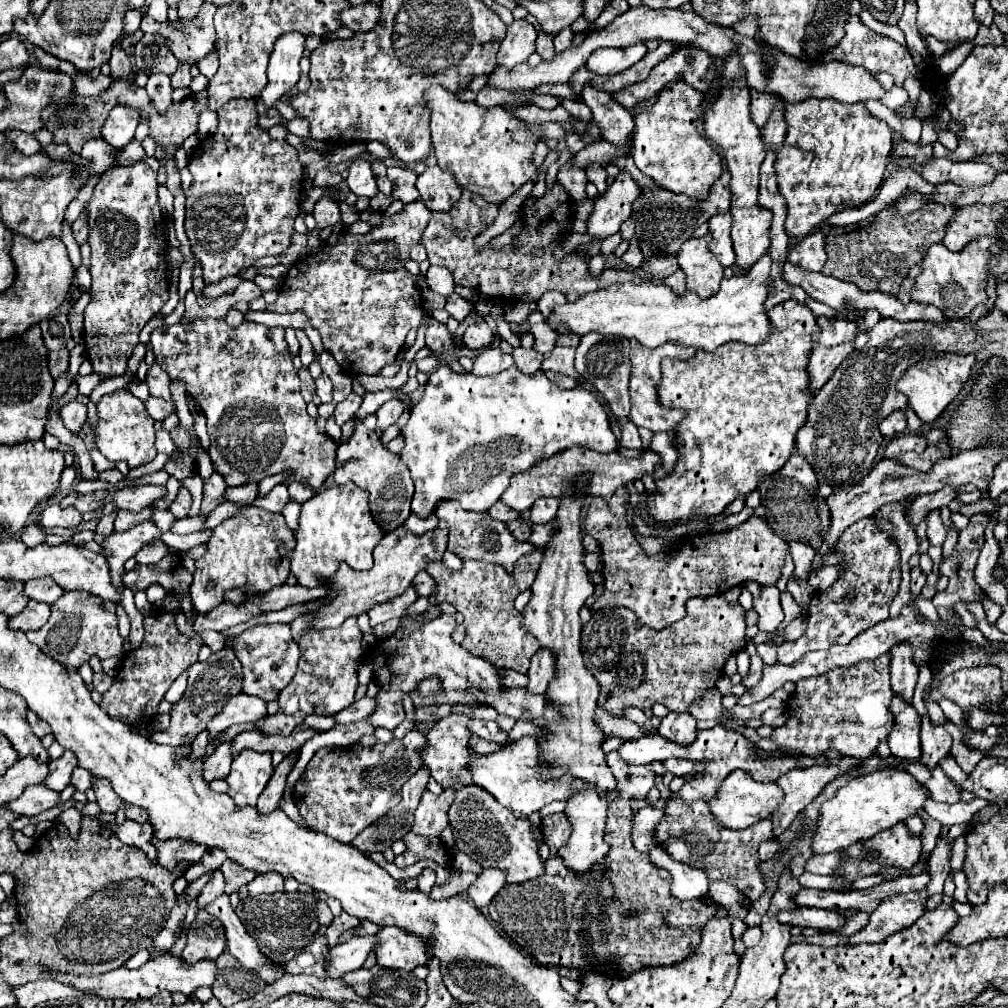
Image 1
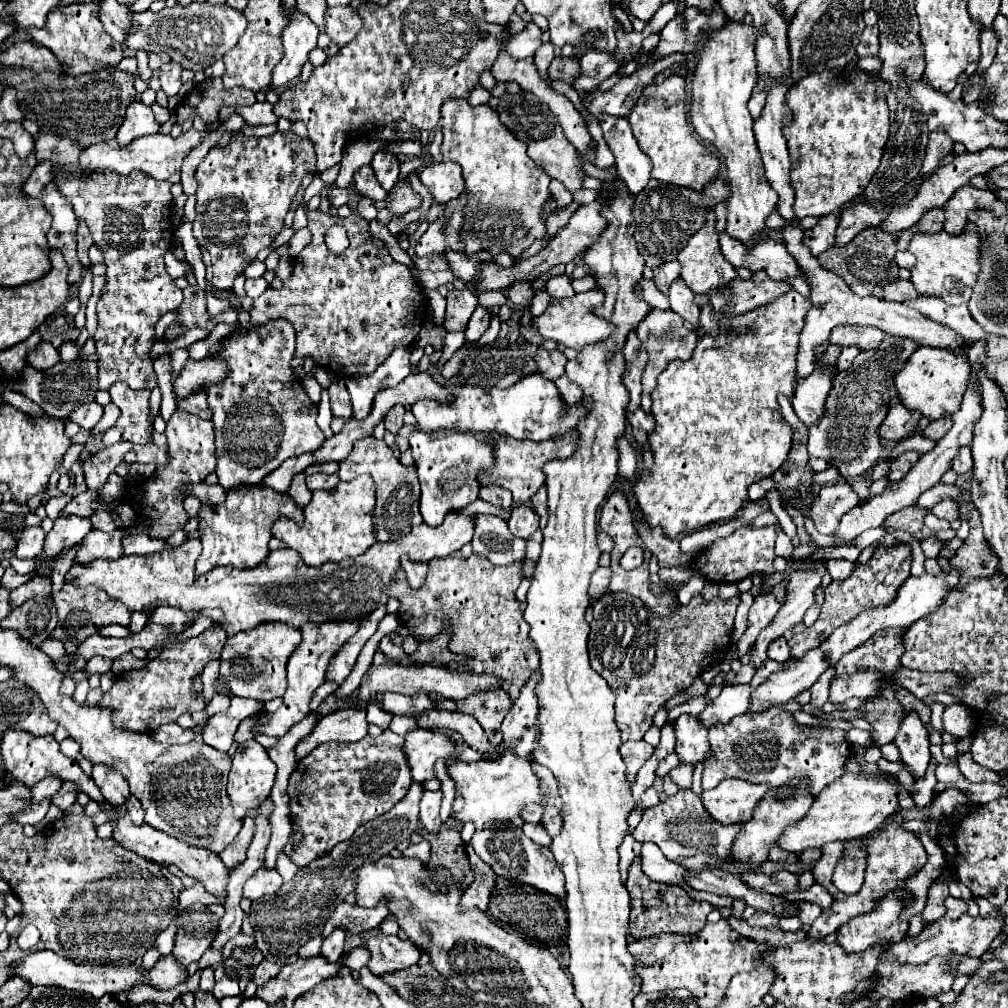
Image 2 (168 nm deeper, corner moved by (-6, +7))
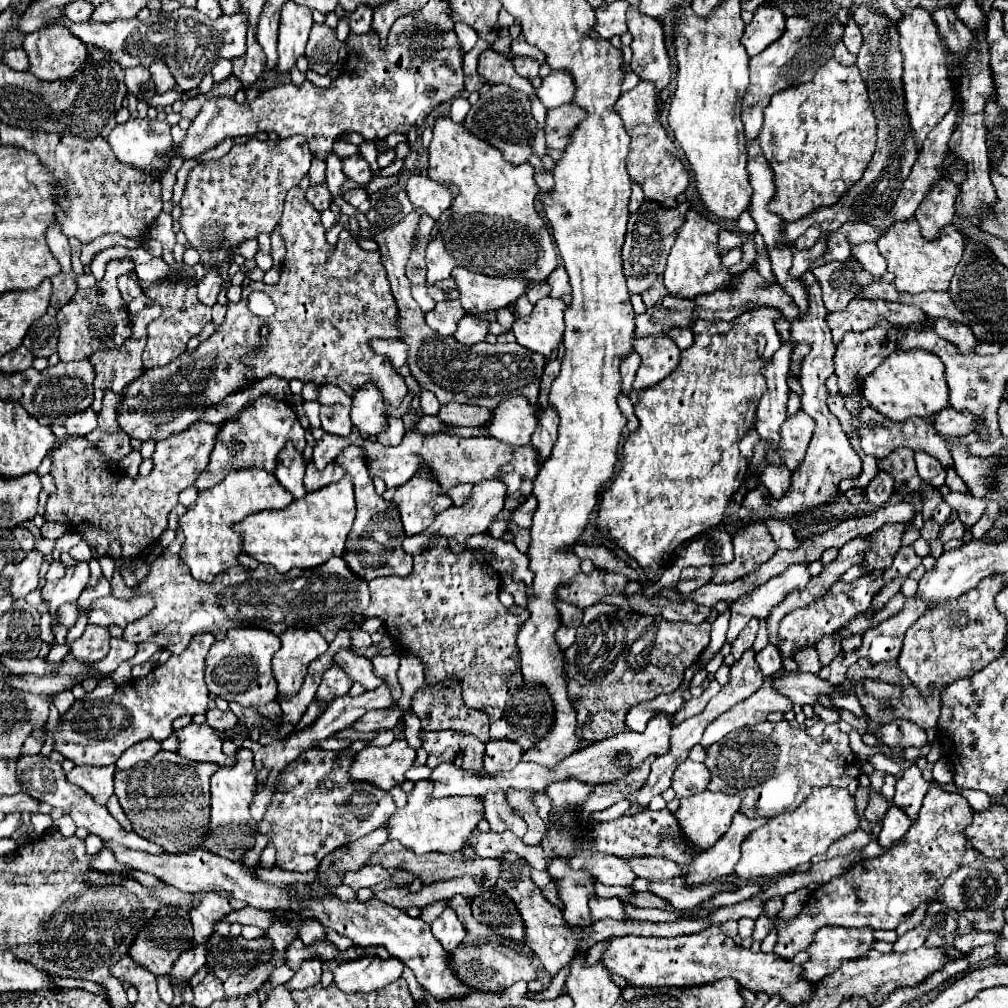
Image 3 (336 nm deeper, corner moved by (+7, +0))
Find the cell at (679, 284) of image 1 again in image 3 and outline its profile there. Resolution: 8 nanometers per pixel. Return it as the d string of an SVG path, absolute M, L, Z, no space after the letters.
M674 327L669 331L668 335L675 341L675 345L679 349L685 349L685 347L689 347L693 343L693 333L691 333L690 329Z

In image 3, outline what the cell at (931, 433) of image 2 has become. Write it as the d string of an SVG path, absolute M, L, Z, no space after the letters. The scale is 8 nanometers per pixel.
M945 407L941 413L935 415L935 429L939 435L945 437L957 437L957 435L969 435L979 425L979 417L973 413L957 411L953 407Z

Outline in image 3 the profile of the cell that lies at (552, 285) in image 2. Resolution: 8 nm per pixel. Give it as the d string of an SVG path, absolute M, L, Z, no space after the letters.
M559 265L547 279L547 283L551 285L551 297L561 297L561 295L569 295L569 281L567 281L567 273L565 273L565 267Z

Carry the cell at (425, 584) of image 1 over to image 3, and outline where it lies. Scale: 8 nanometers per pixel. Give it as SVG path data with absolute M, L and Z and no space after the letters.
M347 447L335 459L335 463L339 463L351 475L353 487L355 487L355 501L357 501L357 517L355 517L355 523L353 523L349 535L347 535L345 553L343 553L347 567L359 579L365 579L365 581L385 577L385 575L406 577L412 571L413 557L401 550L403 549L401 543L405 539L405 531L401 529L401 521L397 519L397 509L393 509L393 503L383 501L375 493L373 481L367 475L367 465L365 465L365 457L363 457L361 449Z

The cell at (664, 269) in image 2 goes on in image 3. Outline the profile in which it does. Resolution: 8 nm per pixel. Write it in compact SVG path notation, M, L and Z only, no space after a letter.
M659 277L659 279L651 285L651 289L647 289L645 293L641 293L641 297L643 297L643 301L645 301L647 307L653 307L653 305L661 303L663 297L667 297L667 295L669 295L669 291L667 291L665 285L663 285L663 277Z

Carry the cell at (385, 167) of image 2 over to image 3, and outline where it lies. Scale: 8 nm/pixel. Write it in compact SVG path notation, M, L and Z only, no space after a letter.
M351 155L343 159L343 173L359 185L367 185L371 181L371 167L361 155Z

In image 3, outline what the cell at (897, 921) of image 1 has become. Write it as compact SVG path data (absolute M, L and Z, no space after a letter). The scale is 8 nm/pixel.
M821 927L807 953L809 959L801 965L801 977L809 983L821 981L833 973L843 959L863 957L873 945L873 929L845 929L845 927Z

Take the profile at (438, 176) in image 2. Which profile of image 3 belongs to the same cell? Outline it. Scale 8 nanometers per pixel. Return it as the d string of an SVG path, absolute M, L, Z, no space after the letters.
M411 175L405 191L409 195L409 201L415 207L425 209L427 215L435 221L445 209L451 207L453 185L437 185L437 181L429 179L427 175Z

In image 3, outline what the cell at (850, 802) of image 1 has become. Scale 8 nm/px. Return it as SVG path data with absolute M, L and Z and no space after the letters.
M821 787L813 789L811 795L795 809L767 819L767 823L751 831L741 845L741 859L735 865L735 875L743 881L755 877L775 877L789 873L803 863L809 863L811 857L823 855L833 841L841 835L853 833L859 827L859 815L855 799L849 797L847 789Z

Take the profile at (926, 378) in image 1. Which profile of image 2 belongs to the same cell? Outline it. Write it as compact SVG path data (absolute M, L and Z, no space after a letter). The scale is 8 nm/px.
M920 346L906 366L900 370L900 374L894 378L894 384L898 388L900 400L908 410L918 410L928 420L938 420L944 416L950 416L960 410L962 396L966 390L966 378L970 374L970 364L966 358L966 352L954 352L948 348L932 348L932 346Z

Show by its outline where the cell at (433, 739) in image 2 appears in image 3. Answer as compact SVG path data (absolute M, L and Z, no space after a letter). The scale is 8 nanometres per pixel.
M395 739L387 747L365 747L361 749L349 769L349 777L353 783L367 781L377 785L379 789L393 789L403 783L403 773L413 767L415 749L407 745L407 741Z

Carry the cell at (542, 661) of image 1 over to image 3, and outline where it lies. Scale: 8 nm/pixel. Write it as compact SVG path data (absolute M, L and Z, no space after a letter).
M489 741L483 757L483 767L489 773L507 771L521 761L521 755L523 755L521 747L513 741Z

